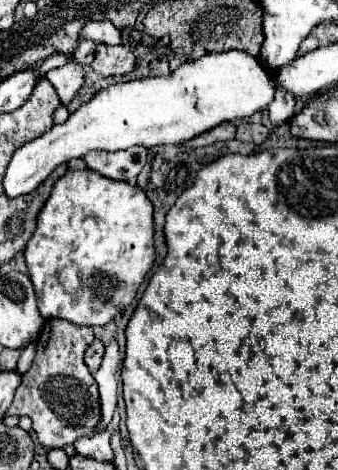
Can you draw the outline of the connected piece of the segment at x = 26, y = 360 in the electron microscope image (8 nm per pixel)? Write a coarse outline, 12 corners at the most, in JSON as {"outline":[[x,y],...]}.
{"outline":[[35,344],[23,350],[16,366],[20,374],[30,369],[35,358]]}

